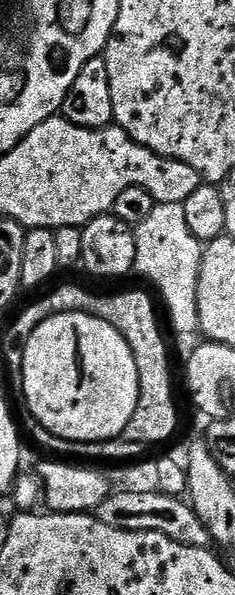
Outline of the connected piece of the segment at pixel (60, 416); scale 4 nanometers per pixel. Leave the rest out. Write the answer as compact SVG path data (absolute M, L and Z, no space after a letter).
M61 313L44 323L40 323L40 327L36 327L36 331L32 331L32 335L26 340L20 376L22 376L22 393L26 396L26 405L30 408L31 415L39 421L37 424L41 428L47 429L51 438L57 439L59 437L60 440L67 441L67 443L76 441L112 441L121 438L128 427L128 419L132 419L132 415L136 411L136 403L138 402L136 359L124 339L124 335L120 335L120 331L116 331L116 327L112 327L112 323L94 317L91 313Z

